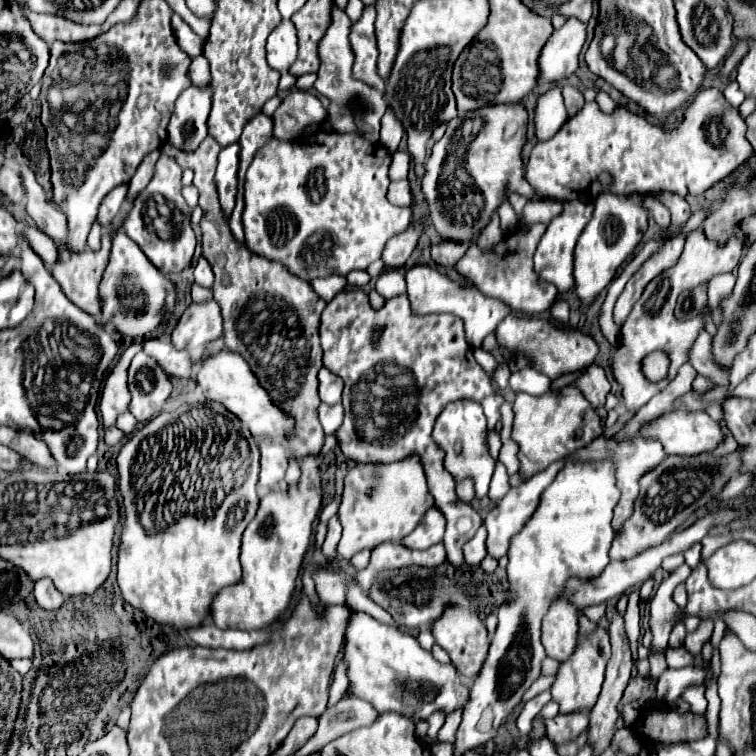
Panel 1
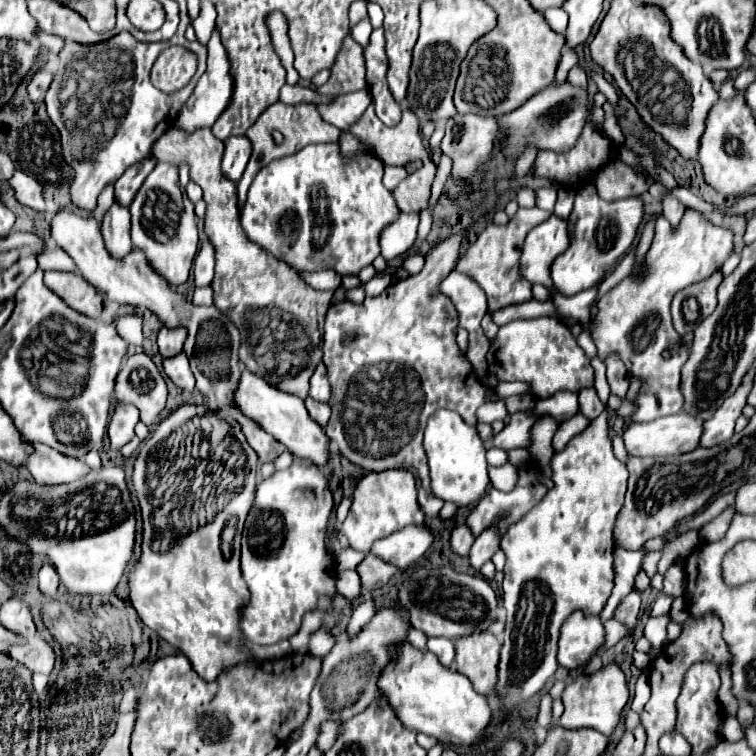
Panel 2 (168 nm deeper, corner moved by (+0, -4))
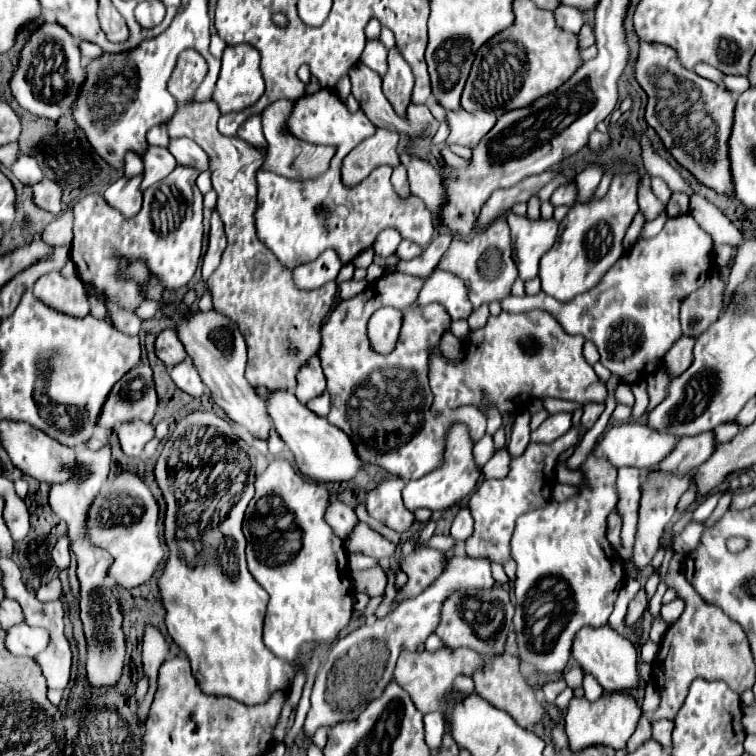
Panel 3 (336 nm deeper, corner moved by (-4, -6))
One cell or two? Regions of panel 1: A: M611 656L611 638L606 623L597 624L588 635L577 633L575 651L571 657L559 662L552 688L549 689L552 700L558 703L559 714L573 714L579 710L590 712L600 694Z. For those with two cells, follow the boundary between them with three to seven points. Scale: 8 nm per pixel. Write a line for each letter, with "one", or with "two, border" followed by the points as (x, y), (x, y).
A: one

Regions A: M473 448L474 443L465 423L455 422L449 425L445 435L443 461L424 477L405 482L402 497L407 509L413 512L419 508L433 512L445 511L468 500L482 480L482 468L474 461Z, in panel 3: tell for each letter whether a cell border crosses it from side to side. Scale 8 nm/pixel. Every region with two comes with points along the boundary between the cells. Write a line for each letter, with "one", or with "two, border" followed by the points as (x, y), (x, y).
A: one

